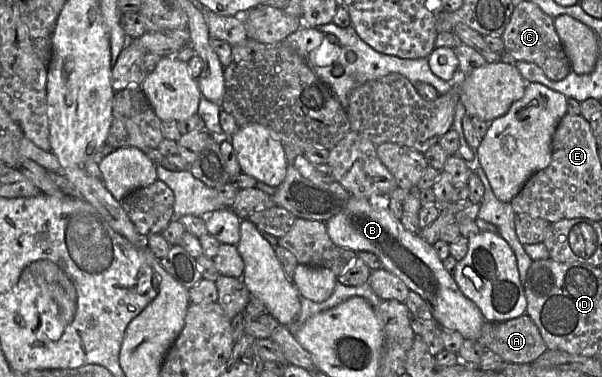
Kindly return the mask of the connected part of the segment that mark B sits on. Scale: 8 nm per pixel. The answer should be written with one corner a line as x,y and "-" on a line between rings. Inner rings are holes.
351,196
346,207
326,222
326,227
336,246
375,254
383,269
402,280
410,291
421,296
432,318
445,331
457,331
465,340
479,339
485,322
479,308
461,292
453,276
444,268
433,245
417,233
406,230
389,209
377,208
367,198

